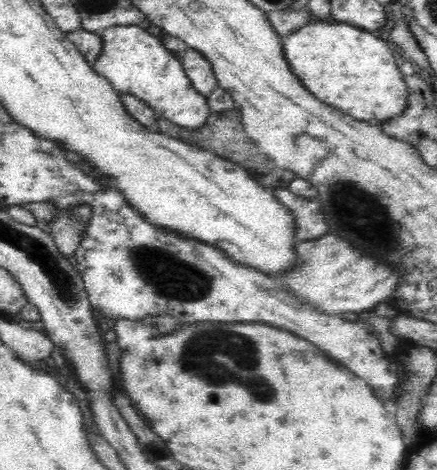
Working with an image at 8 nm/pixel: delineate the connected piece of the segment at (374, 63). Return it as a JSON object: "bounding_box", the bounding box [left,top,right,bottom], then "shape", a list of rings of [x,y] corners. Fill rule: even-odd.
{"bounding_box":[283,21,408,124],"shape":[[[316,21],[301,26],[283,39],[283,53],[300,82],[318,100],[340,108],[342,112],[361,121],[380,124],[398,118],[407,108],[408,85],[394,55],[397,49],[390,41],[374,36],[369,31],[338,21]]]}

